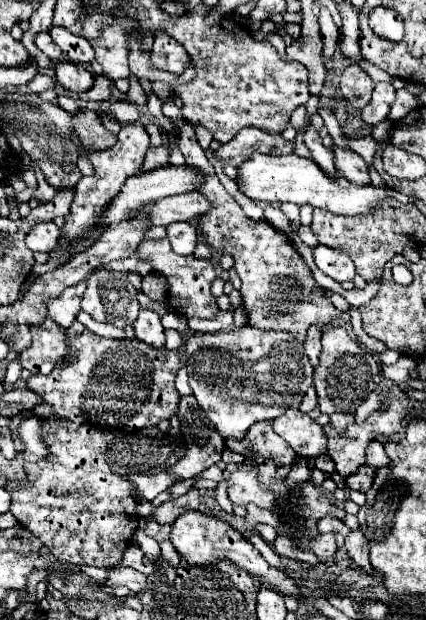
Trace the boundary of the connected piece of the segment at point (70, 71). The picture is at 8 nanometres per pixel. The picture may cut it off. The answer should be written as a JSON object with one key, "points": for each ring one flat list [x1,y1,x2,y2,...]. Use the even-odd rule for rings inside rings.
{"points":[[58,62,56,64,56,80,62,88,80,94,92,88,94,78,92,74,82,66,82,64,74,64,74,62]]}

